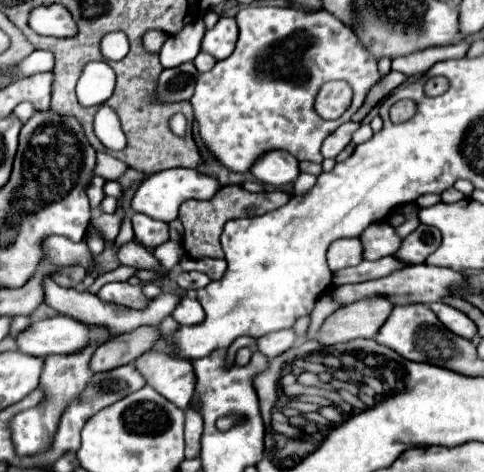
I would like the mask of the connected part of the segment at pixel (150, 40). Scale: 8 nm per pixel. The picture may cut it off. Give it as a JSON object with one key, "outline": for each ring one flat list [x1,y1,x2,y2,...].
{"outline":[[156,30,146,32,144,34,144,48,146,48,146,52,158,54,160,48,162,48,162,44,164,44,164,40,166,40,166,34,164,32,156,32]]}

